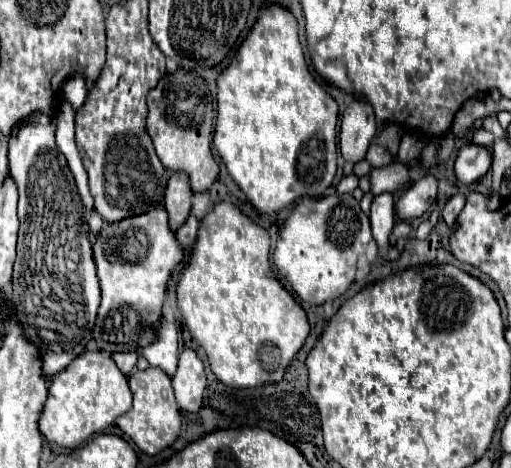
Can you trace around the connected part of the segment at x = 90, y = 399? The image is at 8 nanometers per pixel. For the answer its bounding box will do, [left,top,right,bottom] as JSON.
[40,351,132,447]

